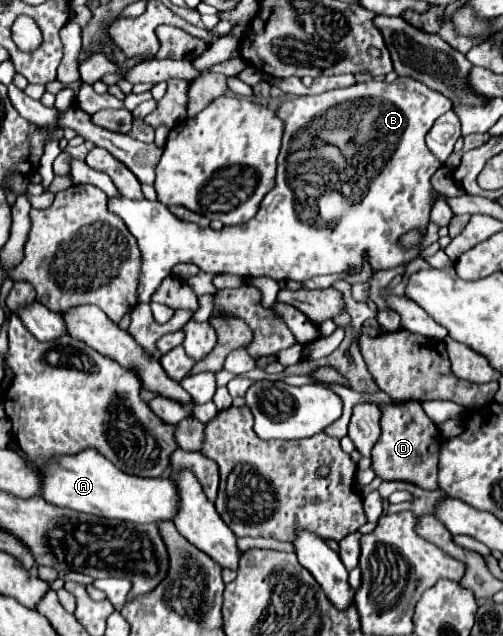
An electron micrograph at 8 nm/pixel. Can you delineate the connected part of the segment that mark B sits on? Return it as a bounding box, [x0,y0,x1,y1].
[109,77,453,303]

